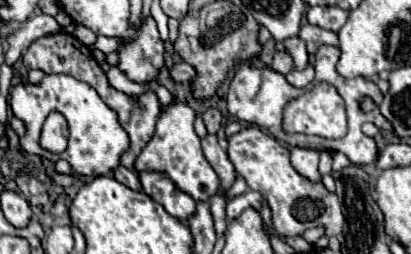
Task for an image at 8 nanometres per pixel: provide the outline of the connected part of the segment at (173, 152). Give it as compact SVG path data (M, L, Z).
M173 103L173 105L165 107L157 121L155 135L137 155L133 169L163 173L167 179L171 179L175 183L177 189L185 191L195 201L209 201L213 195L219 193L219 181L217 181L213 167L203 157L201 141L193 129L193 123L195 123L195 111L189 105Z

